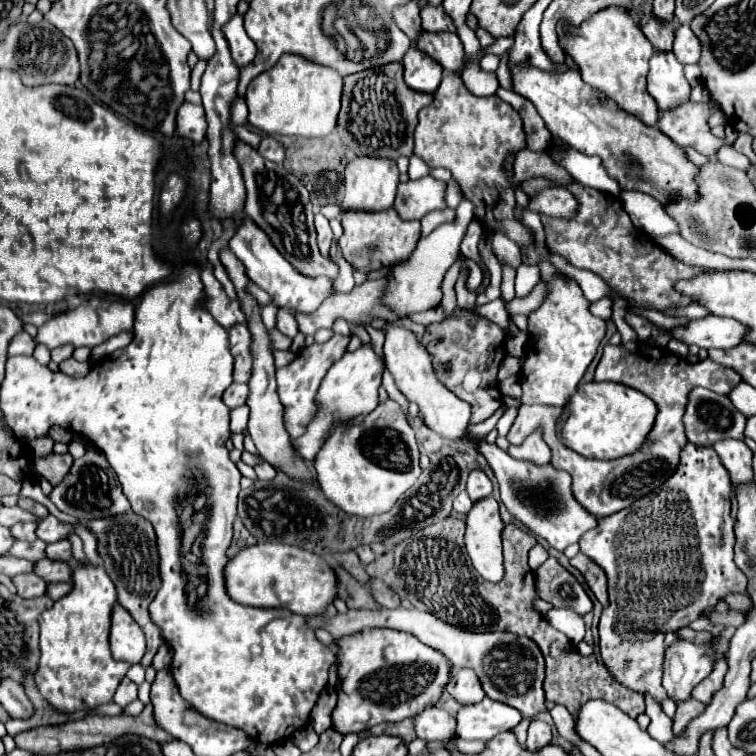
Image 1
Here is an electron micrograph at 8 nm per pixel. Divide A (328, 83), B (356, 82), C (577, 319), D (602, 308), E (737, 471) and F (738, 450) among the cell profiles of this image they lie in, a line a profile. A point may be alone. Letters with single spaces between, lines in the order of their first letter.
A
B
C
D
E F

